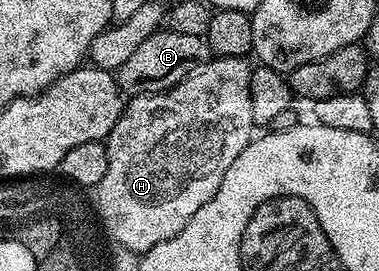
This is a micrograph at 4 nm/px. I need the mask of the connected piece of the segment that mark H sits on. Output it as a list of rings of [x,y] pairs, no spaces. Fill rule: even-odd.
[[[225,56],[209,58],[173,88],[167,88],[165,92],[146,92],[142,96],[133,96],[125,103],[123,114],[118,118],[114,130],[110,130],[110,134],[106,137],[108,161],[106,162],[106,174],[102,177],[103,188],[100,190],[100,204],[108,228],[111,228],[112,233],[123,240],[124,244],[132,248],[153,248],[158,246],[158,242],[166,242],[166,238],[174,238],[174,234],[178,234],[178,230],[182,230],[182,226],[186,226],[186,222],[190,222],[190,218],[194,218],[194,214],[198,214],[198,210],[202,210],[202,206],[206,206],[206,202],[214,198],[218,186],[222,186],[222,178],[226,170],[230,170],[230,162],[234,162],[234,158],[242,154],[244,147],[252,143],[254,139],[254,131],[252,132],[254,110],[250,94],[252,68],[250,64],[247,64],[248,62],[244,58],[226,58]]]

